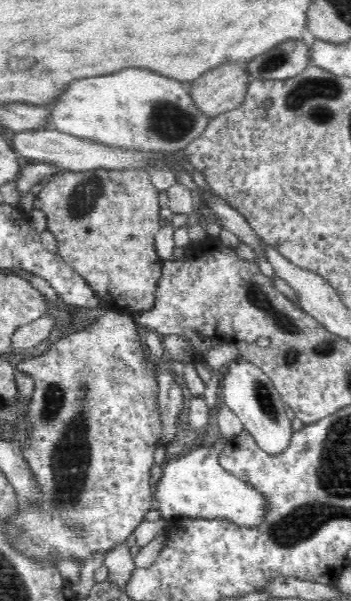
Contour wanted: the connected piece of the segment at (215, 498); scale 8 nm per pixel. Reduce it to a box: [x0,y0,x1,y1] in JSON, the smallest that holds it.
[154,438,270,527]

